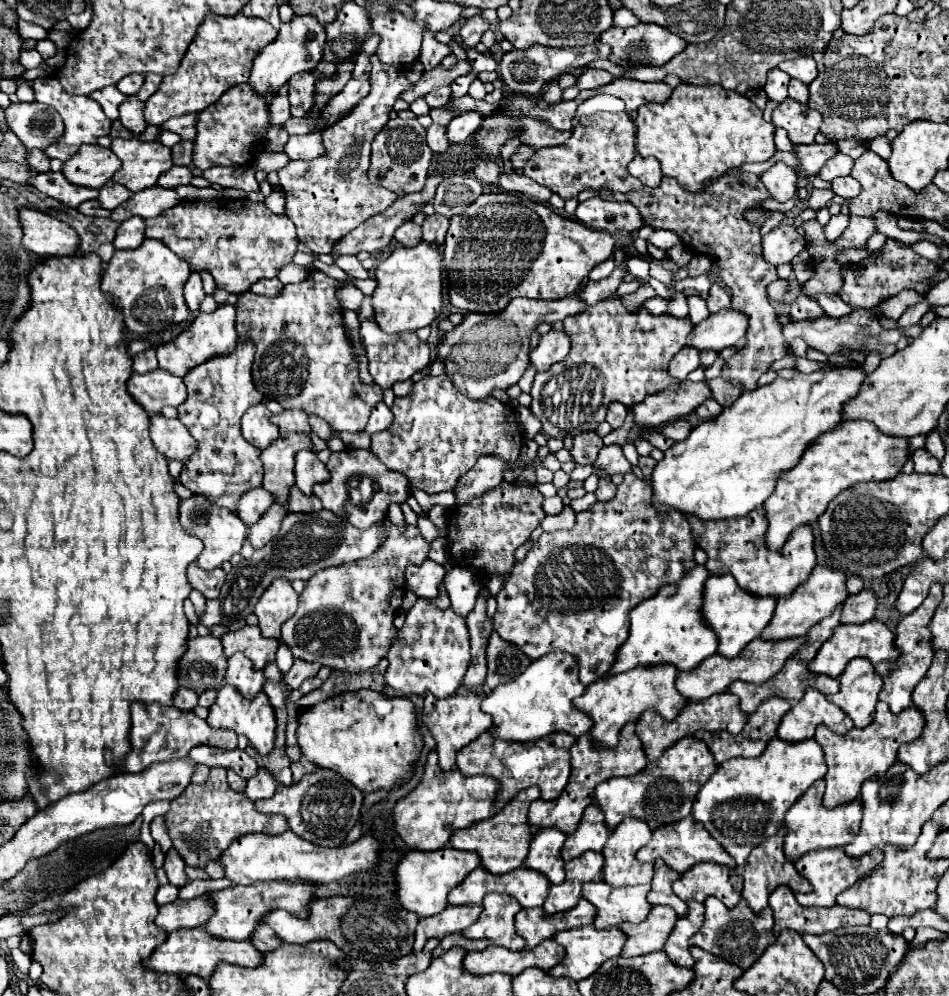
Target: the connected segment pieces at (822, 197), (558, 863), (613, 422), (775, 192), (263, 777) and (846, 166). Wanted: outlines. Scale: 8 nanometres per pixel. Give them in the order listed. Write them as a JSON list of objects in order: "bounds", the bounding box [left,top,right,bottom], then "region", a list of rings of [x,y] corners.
[{"bounds":[808,190,834,208],"region":[[[812,190],[810,198],[808,198],[808,206],[810,208],[822,208],[826,202],[830,202],[834,198],[834,192],[832,190]]]},{"bounds":[524,828,568,884],"region":[[[556,828],[540,830],[530,844],[530,852],[524,866],[542,872],[544,876],[548,876],[552,884],[562,884],[566,872],[564,872],[564,860],[560,856],[560,850],[566,838],[568,836]]]},{"bounds":[606,404,626,430],"region":[[[610,404],[608,406],[608,414],[606,414],[606,422],[616,430],[624,424],[626,418],[626,408],[622,404]]]},{"bounds":[760,162,798,202],"region":[[[776,162],[774,166],[770,166],[760,178],[768,192],[772,194],[772,198],[778,202],[786,202],[794,198],[798,192],[798,176],[784,162]]]},{"bounds":[246,768,278,802],"region":[[[264,768],[258,770],[258,774],[248,780],[248,786],[246,786],[246,796],[248,800],[256,802],[256,800],[262,800],[262,798],[272,798],[278,790],[278,784],[276,780],[272,780],[272,776],[268,776],[268,772],[264,772]]]},{"bounds":[820,154,854,182],"region":[[[836,154],[832,160],[828,160],[826,164],[824,164],[824,168],[820,170],[820,178],[822,180],[828,180],[828,182],[832,182],[834,178],[838,178],[838,176],[848,176],[850,172],[852,172],[852,166],[854,166],[854,160],[850,158],[850,156],[846,156],[846,154]]]}]

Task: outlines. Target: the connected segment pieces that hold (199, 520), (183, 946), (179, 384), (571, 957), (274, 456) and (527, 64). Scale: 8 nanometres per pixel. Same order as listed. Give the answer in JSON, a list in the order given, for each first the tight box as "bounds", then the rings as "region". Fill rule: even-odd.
[{"bounds":[180,496,246,570],"region":[[[190,496],[186,500],[180,500],[180,524],[188,534],[198,536],[204,542],[204,550],[196,560],[196,564],[204,570],[214,570],[222,566],[222,562],[240,552],[246,540],[246,524],[232,510],[220,508],[204,496]]]},{"bounds":[144,928,264,980],"region":[[[190,928],[190,930],[174,930],[168,934],[168,940],[160,944],[152,956],[144,962],[146,968],[156,970],[156,972],[166,972],[166,974],[178,974],[178,976],[202,976],[210,980],[212,972],[220,962],[244,966],[244,968],[258,968],[264,962],[264,954],[258,952],[250,942],[234,942],[234,940],[224,940],[218,936],[208,934],[204,928]]]},{"bounds":[128,370,184,414],"region":[[[152,370],[148,374],[132,374],[128,378],[128,394],[152,414],[160,414],[164,406],[180,406],[184,402],[184,382],[164,370]]]},{"bounds":[548,926,626,980],"region":[[[582,926],[582,928],[574,928],[574,930],[564,930],[564,932],[558,932],[554,936],[554,940],[558,944],[564,946],[566,950],[566,958],[554,968],[550,970],[548,974],[554,976],[554,978],[560,978],[560,976],[568,976],[572,980],[584,980],[588,976],[592,976],[606,960],[610,958],[616,958],[620,956],[622,952],[622,946],[626,942],[626,934],[620,930],[620,928],[606,928],[606,930],[596,930],[594,926]]]},{"bounds":[260,434,310,506],"region":[[[290,434],[286,438],[278,438],[260,454],[264,468],[262,488],[266,488],[280,506],[286,506],[294,484],[294,456],[306,448],[310,448],[308,434]]]},{"bounds":[500,41,612,92],"region":[[[599,41],[582,48],[544,48],[544,46],[532,46],[526,52],[514,50],[502,56],[500,60],[500,76],[504,80],[504,84],[512,90],[512,92],[538,92],[544,82],[548,82],[552,76],[566,72],[566,70],[574,70],[580,66],[586,66],[588,62],[598,59],[607,59],[612,54],[611,47],[602,44]]]}]

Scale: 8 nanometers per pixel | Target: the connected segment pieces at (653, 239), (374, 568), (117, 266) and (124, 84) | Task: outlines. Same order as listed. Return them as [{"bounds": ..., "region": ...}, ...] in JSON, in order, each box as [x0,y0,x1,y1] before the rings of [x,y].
[{"bounds":[647,229,681,250],"region":[[[656,229],[655,232],[647,239],[648,243],[662,249],[668,250],[681,243],[680,238],[668,230]]]},{"bounds":[280,518,430,672],"region":[[[388,518],[382,522],[388,528],[388,540],[384,540],[372,556],[320,570],[306,582],[300,594],[300,606],[296,614],[282,624],[280,636],[294,658],[318,662],[342,672],[366,672],[386,656],[396,636],[392,620],[402,606],[404,568],[408,564],[422,564],[428,558],[430,544],[416,526],[408,524],[406,530],[400,532]]]},{"bounds":[100,240,188,336],"region":[[[144,240],[140,248],[114,252],[102,274],[100,288],[112,298],[116,308],[120,308],[126,328],[146,336],[188,320],[188,308],[184,304],[184,282],[188,276],[188,264],[184,264],[184,260],[180,260],[166,244]]]},{"bounds":[116,74,145,96],"region":[[[130,74],[124,76],[124,80],[120,80],[120,84],[116,84],[116,88],[118,88],[122,94],[132,96],[132,94],[136,94],[136,92],[142,88],[144,80],[145,76],[142,74]]]}]

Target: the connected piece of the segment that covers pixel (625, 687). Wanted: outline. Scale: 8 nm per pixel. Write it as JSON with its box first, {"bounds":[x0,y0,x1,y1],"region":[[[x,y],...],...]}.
{"bounds":[574,664,688,748],"region":[[[658,664],[652,668],[634,668],[622,674],[606,676],[586,688],[586,692],[574,700],[576,708],[588,712],[588,716],[594,720],[594,726],[590,728],[590,736],[596,744],[596,748],[614,748],[618,744],[620,730],[630,720],[638,720],[642,712],[648,708],[656,708],[662,718],[674,720],[688,704],[688,700],[676,690],[676,676],[678,670],[672,664]]]}

